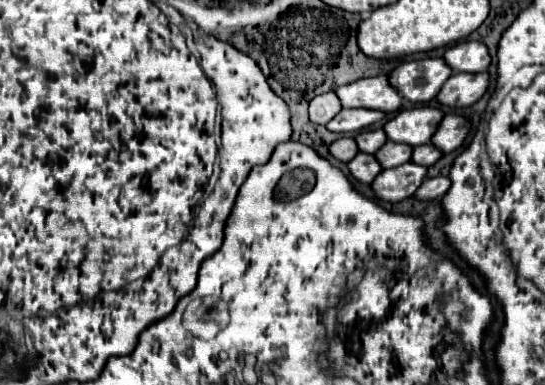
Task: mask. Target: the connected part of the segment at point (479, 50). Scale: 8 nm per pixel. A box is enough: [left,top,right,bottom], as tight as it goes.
[443,41,491,73]

